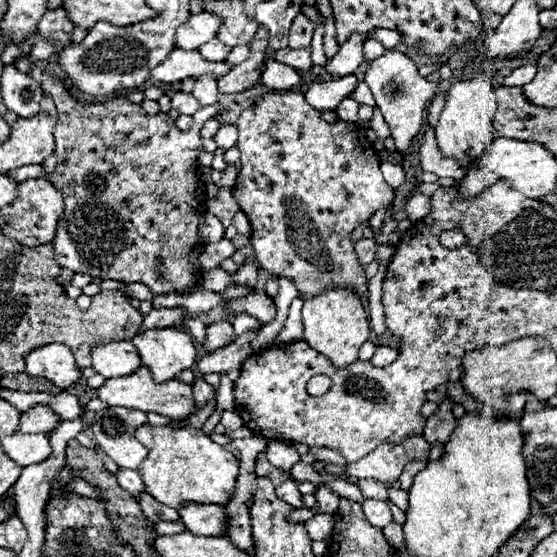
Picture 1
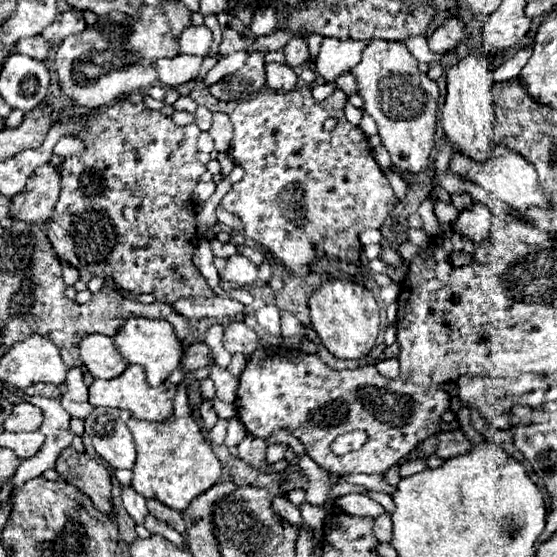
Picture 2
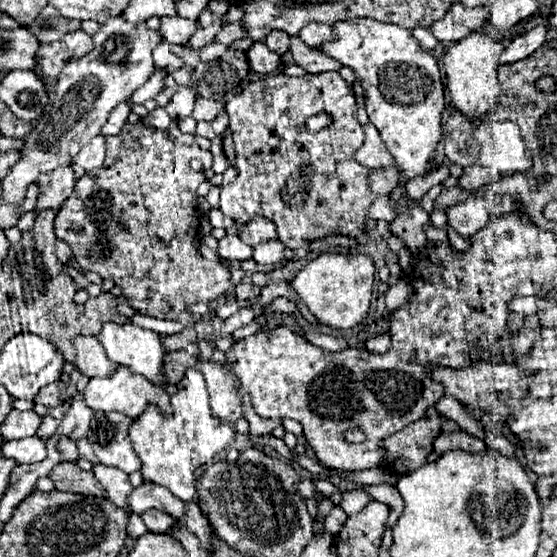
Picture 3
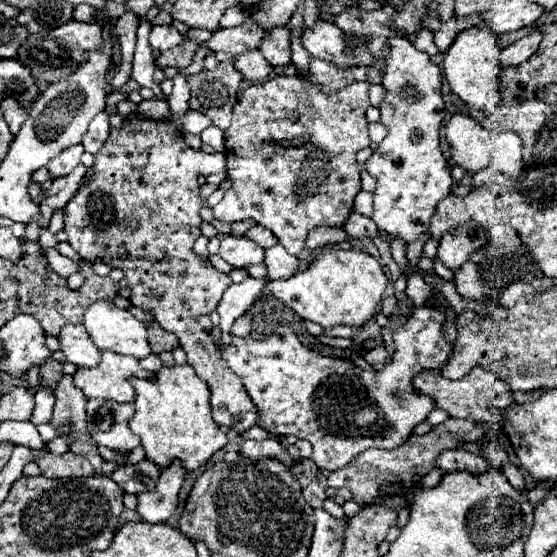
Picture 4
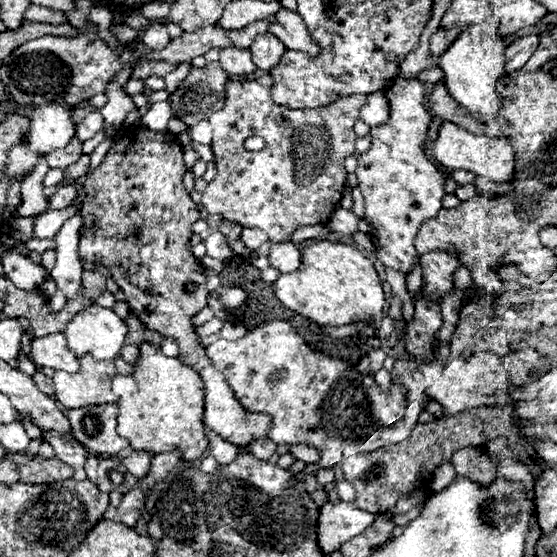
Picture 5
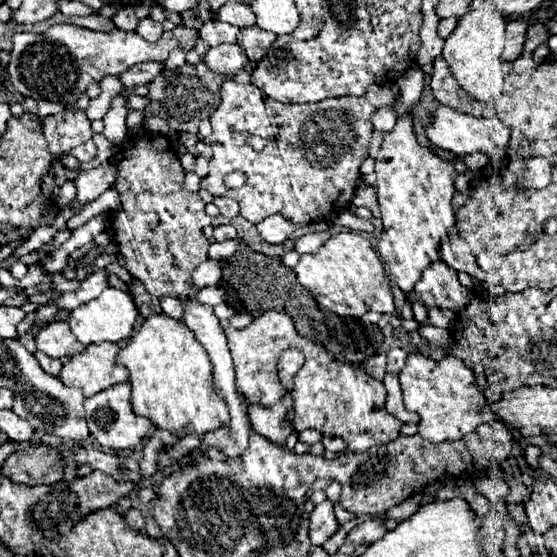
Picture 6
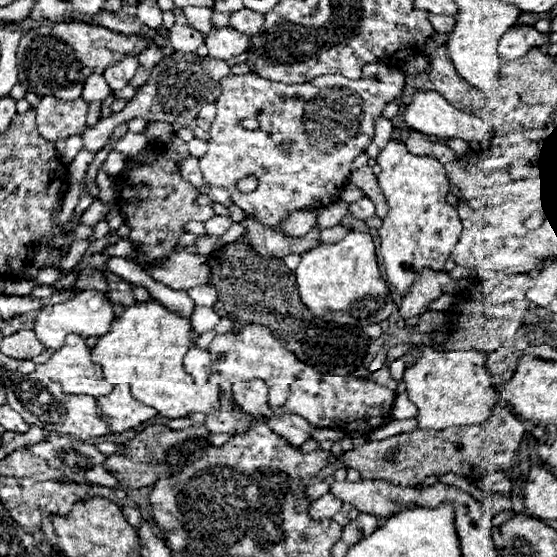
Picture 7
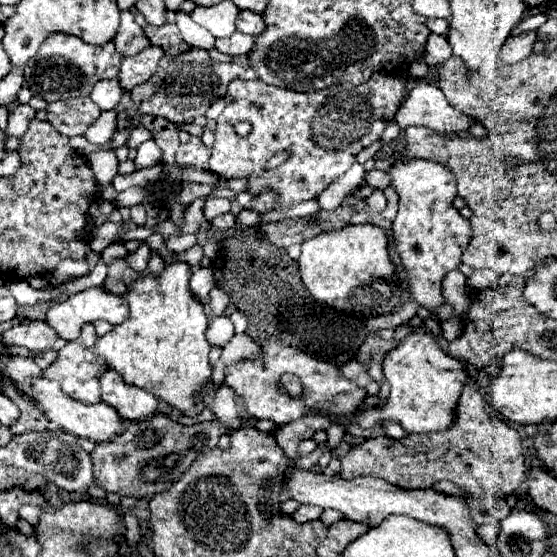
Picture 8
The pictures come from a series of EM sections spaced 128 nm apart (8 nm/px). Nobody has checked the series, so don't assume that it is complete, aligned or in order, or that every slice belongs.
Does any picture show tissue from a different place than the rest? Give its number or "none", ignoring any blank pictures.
none

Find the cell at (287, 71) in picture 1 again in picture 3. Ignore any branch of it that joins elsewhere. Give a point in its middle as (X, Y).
(261, 61)

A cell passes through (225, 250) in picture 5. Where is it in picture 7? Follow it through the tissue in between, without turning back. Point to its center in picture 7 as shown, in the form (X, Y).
(218, 225)

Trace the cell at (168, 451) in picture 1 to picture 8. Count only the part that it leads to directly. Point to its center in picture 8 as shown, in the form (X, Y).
(162, 347)

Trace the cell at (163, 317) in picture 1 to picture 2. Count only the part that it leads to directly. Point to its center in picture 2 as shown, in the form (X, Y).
(189, 308)

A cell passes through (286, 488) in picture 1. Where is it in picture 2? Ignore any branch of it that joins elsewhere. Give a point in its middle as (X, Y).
(280, 505)

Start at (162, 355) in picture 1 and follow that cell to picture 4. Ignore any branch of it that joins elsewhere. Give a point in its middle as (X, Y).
(111, 329)

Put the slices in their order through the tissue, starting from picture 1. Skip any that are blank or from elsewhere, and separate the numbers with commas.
1, 2, 3, 4, 5, 6, 7, 8

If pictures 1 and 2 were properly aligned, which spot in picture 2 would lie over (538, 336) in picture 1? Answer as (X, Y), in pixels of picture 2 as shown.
(540, 355)

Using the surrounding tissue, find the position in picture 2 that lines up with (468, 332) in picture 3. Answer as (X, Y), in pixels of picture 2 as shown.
(469, 344)

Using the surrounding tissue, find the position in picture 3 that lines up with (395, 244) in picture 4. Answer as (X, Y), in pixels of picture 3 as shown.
(394, 233)

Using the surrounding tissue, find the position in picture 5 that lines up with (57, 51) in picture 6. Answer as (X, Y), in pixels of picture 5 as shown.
(51, 63)

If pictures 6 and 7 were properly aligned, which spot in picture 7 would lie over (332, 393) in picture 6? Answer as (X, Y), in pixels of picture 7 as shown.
(342, 400)

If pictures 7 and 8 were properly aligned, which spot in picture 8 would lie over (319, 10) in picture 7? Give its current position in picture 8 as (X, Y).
(324, 21)

